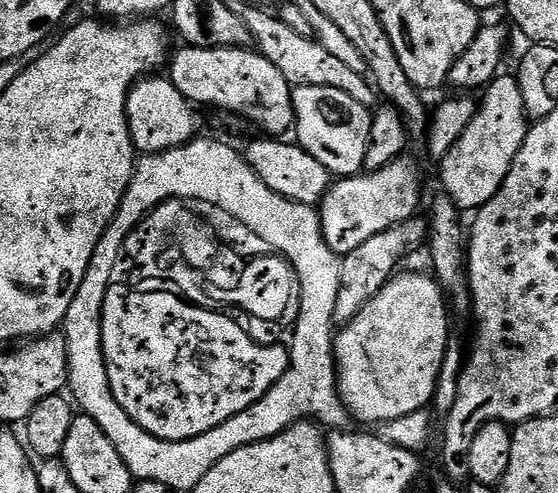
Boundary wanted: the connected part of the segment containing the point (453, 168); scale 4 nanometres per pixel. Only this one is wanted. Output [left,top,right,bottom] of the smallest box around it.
[441,74,528,210]

